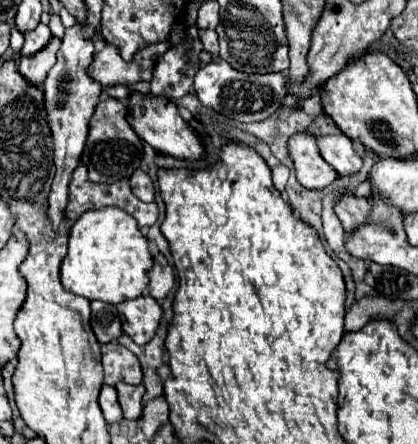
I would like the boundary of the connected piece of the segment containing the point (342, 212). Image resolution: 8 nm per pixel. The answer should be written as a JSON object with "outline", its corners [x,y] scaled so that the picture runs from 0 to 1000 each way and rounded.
{"outline":[[[823,432],[804,455],[799,455],[799,477],[809,495],[823,509],[823,523],[842,523],[852,505],[880,495],[885,459],[876,446],[852,441],[847,432]]]}

